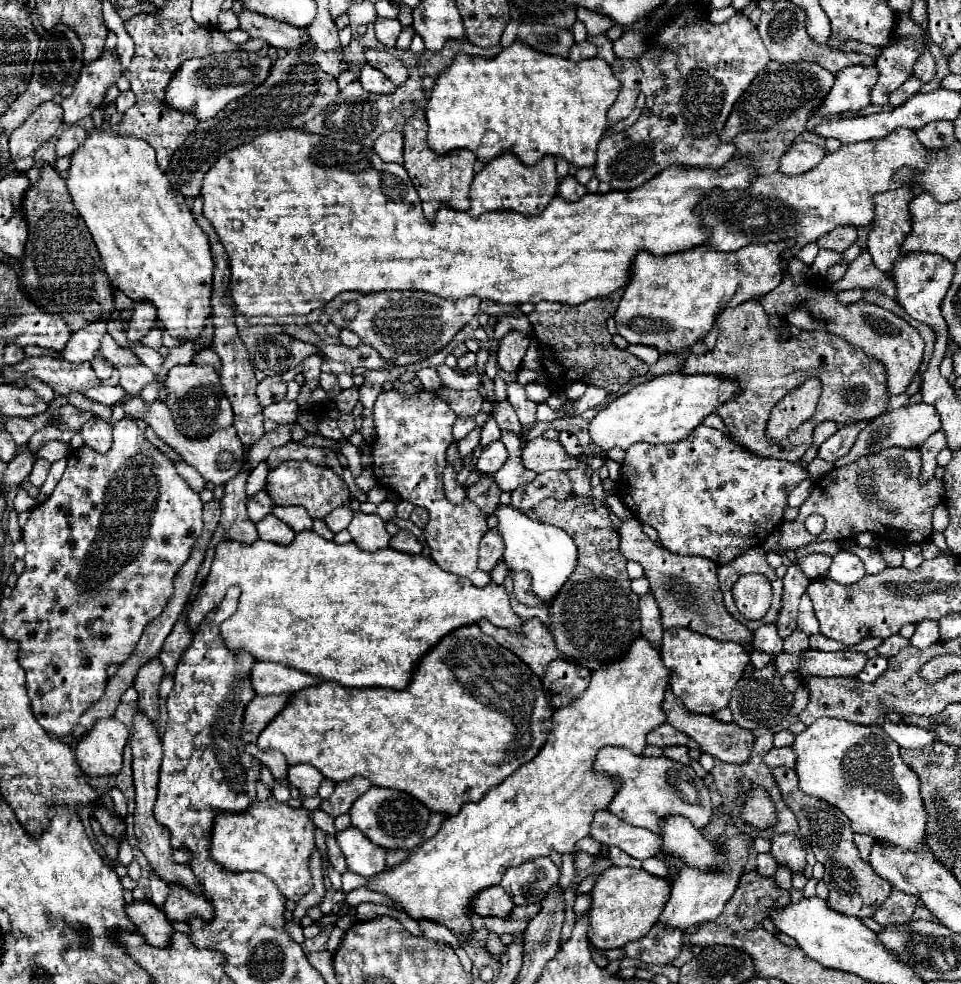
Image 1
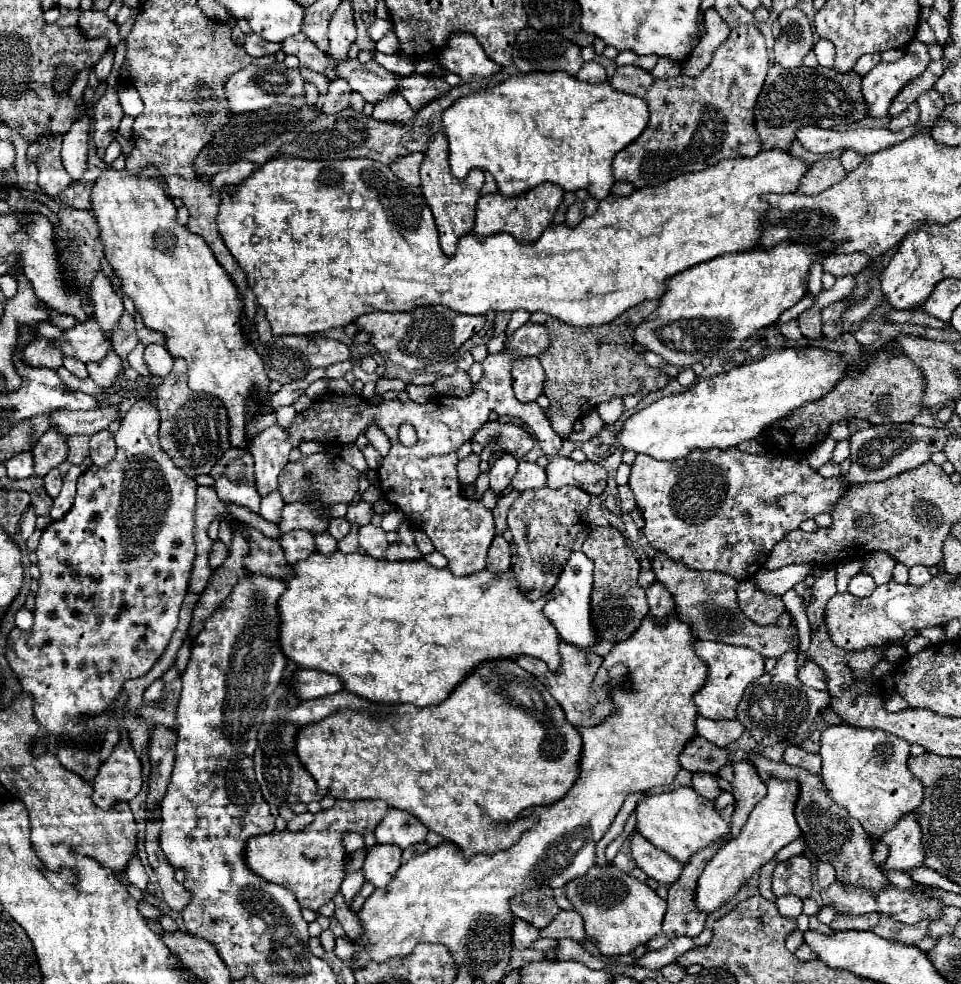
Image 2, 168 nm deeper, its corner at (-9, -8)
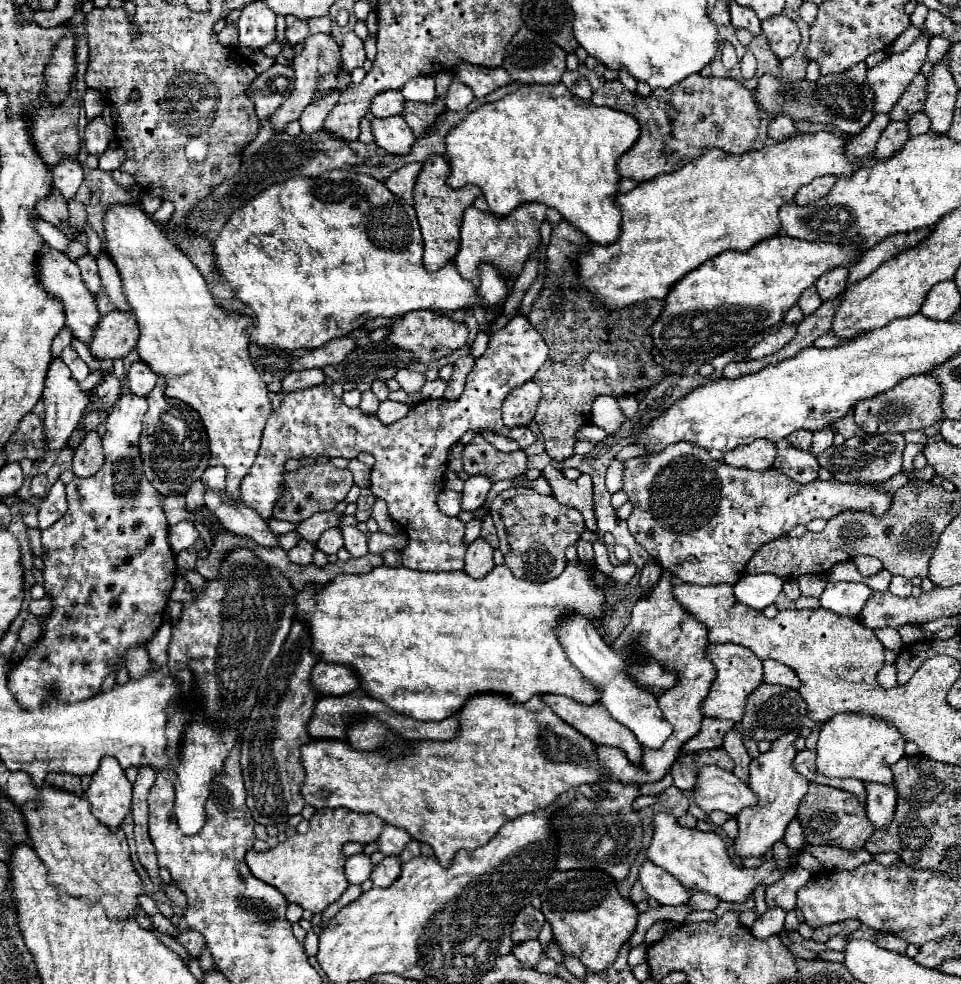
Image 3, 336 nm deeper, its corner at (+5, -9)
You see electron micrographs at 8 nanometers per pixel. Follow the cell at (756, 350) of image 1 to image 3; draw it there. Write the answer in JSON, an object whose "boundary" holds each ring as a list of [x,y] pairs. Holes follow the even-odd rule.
{"boundary":[[[932,374],[910,376],[896,384],[892,390],[860,402],[854,408],[854,420],[866,434],[886,434],[886,432],[904,434],[908,430],[926,430],[944,420],[942,388],[936,382],[936,378],[932,378]]]}

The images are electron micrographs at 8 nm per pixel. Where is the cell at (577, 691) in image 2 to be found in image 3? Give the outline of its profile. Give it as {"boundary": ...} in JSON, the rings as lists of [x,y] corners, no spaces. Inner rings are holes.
{"boundary":[[[546,694],[542,696],[542,700],[566,722],[570,724],[572,728],[576,728],[578,732],[582,732],[586,738],[590,738],[594,744],[606,744],[606,746],[614,746],[614,748],[620,748],[624,750],[626,758],[632,762],[632,764],[642,764],[642,746],[636,742],[636,736],[626,728],[622,726],[620,722],[616,722],[608,710],[604,710],[602,704],[596,704],[596,706],[584,706],[572,698],[566,698],[566,696],[552,696],[552,694]]]}

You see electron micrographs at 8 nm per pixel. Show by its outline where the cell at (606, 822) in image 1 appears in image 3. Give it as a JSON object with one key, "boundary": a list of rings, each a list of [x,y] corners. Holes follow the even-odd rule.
{"boundary":[[[650,860],[640,868],[640,884],[646,894],[658,900],[662,906],[682,906],[690,900],[690,890],[684,888],[672,874],[654,866]]]}

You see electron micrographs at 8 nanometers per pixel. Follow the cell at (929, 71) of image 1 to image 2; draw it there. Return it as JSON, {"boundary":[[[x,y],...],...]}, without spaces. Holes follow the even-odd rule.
{"boundary":[[[928,89],[918,97],[918,107],[920,107],[920,123],[930,125],[942,111],[944,111],[944,101],[942,95],[936,89]]]}

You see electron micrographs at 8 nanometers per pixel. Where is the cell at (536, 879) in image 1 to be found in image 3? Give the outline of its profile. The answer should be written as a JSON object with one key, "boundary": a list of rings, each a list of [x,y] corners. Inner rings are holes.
{"boundary":[[[526,906],[512,924],[512,942],[520,944],[538,938],[542,926],[544,926],[544,914],[540,910],[534,910],[532,906]]]}

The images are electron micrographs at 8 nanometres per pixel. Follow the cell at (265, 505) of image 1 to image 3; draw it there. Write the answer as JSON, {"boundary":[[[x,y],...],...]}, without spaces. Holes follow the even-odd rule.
{"boundary":[[[336,510],[332,512],[318,512],[310,518],[306,518],[304,522],[300,522],[298,526],[298,534],[308,540],[308,542],[318,542],[320,540],[320,534],[328,528],[340,528],[342,524],[342,514],[338,514]]]}

